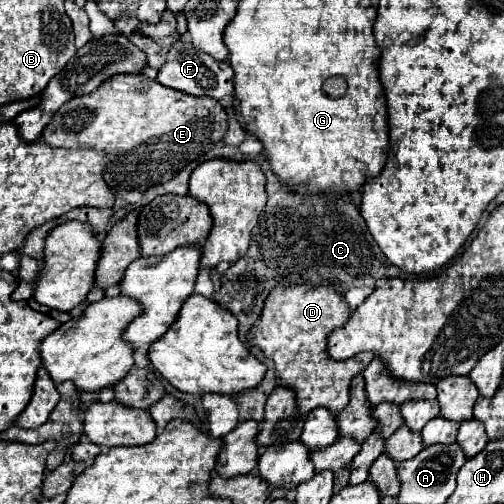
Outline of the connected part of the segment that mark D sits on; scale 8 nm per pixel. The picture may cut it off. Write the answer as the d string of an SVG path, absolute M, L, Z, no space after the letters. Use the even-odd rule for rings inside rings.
M295 285L289 289L273 289L265 299L259 323L247 333L247 343L263 351L275 363L275 375L283 387L295 393L299 413L309 413L315 407L325 407L331 413L341 413L349 405L349 383L357 373L373 361L373 353L361 353L349 361L333 361L327 355L327 335L347 323L349 309L343 295L333 289L309 289Z

